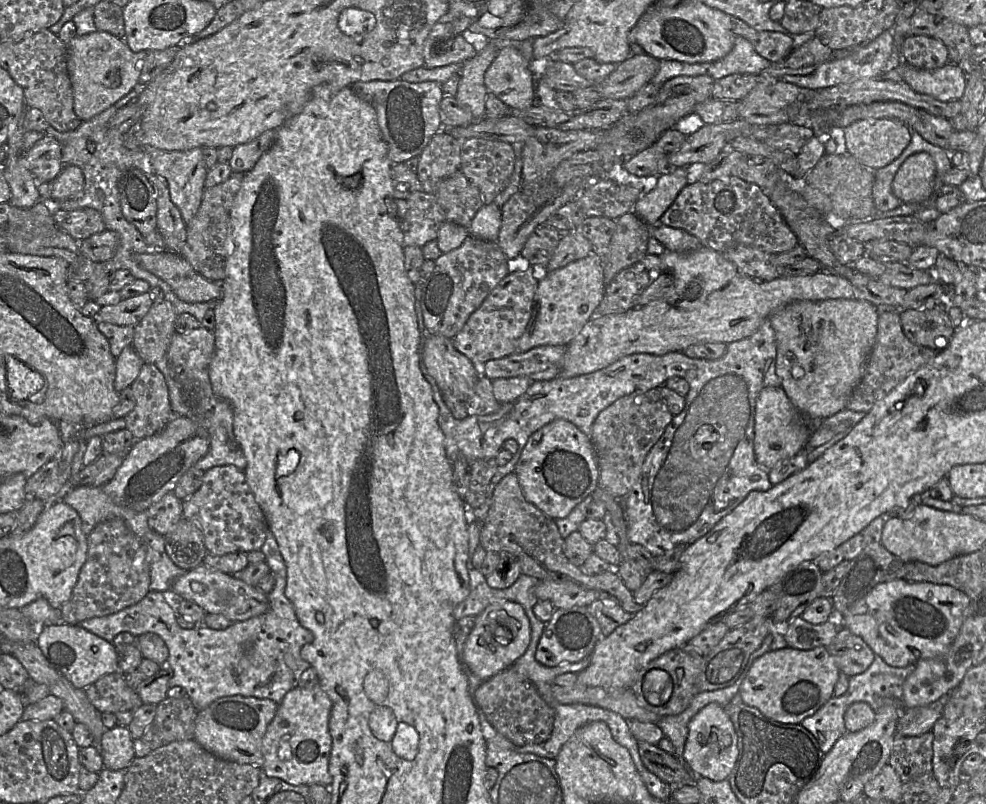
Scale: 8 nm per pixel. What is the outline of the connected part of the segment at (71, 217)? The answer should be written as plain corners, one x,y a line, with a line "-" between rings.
93,208
53,209
53,219
60,229
77,241
106,230
102,215

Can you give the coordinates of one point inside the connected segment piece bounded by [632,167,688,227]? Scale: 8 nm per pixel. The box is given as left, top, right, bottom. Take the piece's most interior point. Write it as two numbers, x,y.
650,207

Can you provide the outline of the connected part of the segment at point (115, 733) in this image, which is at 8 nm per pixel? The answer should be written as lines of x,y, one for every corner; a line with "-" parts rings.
118,726
106,729
99,741
99,751
104,768
110,770
124,769
136,757
134,740
128,727

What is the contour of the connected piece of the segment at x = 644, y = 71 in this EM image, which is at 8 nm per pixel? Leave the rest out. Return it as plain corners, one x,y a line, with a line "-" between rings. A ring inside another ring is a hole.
633,54
617,65
598,85
601,98
628,99
636,94
658,72
660,60
644,54

